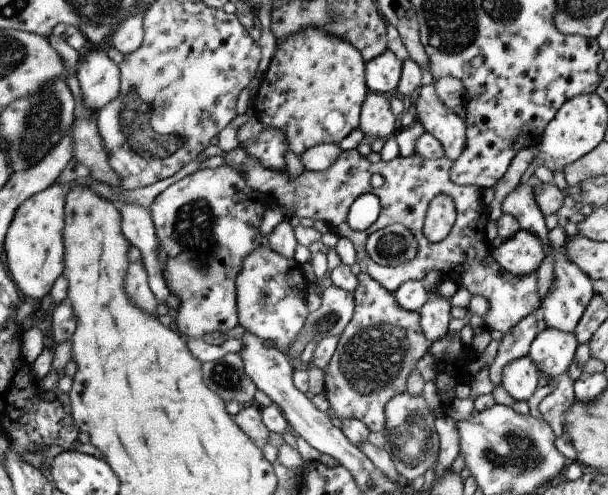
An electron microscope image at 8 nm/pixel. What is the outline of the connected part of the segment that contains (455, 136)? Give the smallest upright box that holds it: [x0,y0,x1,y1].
[415,83,465,163]

